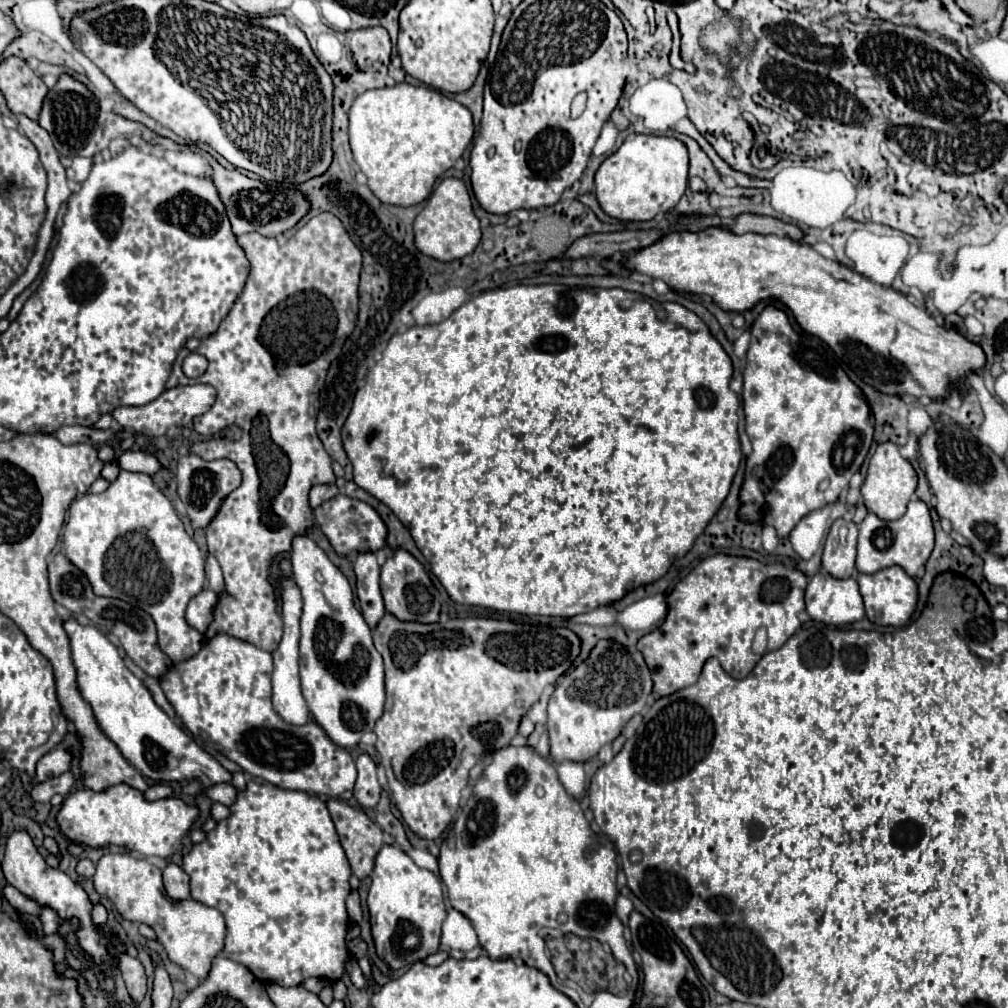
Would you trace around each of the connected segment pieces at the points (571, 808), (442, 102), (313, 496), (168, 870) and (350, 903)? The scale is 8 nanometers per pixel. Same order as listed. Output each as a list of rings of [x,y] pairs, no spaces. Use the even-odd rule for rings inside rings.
[[[507,747],[493,753],[493,763],[485,767],[483,775],[441,845],[439,873],[449,889],[451,905],[471,921],[487,955],[491,959],[521,959],[523,949],[527,951],[527,943],[537,929],[555,927],[607,943],[613,957],[621,961],[631,975],[637,975],[633,955],[623,937],[623,923],[615,913],[617,851],[611,843],[609,849],[591,847],[593,829],[581,805],[567,795],[555,767],[529,747]],[[537,787],[543,789],[543,797],[537,797]]]
[[[397,83],[393,87],[383,89],[369,89],[355,99],[349,111],[349,139],[353,157],[359,169],[367,175],[367,185],[373,195],[387,205],[411,207],[425,201],[437,177],[455,165],[455,161],[473,141],[473,135],[473,117],[463,105],[435,89],[413,87],[409,83]]]
[[[317,485],[317,487],[313,487],[311,493],[309,493],[309,503],[311,503],[311,507],[315,509],[315,507],[319,507],[323,501],[329,501],[331,497],[335,497],[337,493],[339,493],[339,491],[337,491],[335,485]]]
[[[169,863],[163,869],[163,883],[165,883],[167,895],[173,901],[185,901],[189,897],[189,877],[179,865]]]
[[[353,891],[349,895],[349,899],[347,899],[347,913],[349,913],[351,923],[359,923],[361,921],[361,903],[359,903],[357,891]]]

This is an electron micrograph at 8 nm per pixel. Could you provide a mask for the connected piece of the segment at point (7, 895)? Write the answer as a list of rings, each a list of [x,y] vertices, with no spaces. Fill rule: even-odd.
[[[6,884],[2,890],[3,897],[14,907],[18,912],[28,913],[39,916],[42,912],[41,907],[35,901],[24,896],[20,891],[13,886]]]

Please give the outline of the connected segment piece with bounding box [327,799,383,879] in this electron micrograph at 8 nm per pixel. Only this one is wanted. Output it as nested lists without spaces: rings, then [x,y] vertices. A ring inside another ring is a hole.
[[[329,799],[327,809],[333,817],[337,835],[351,863],[353,875],[365,879],[375,865],[375,857],[383,847],[383,831],[361,809],[349,807],[341,799]]]

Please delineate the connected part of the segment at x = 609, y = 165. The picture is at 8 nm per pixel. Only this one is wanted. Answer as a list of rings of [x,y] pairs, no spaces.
[[[631,135],[609,155],[595,173],[595,195],[601,209],[621,221],[651,221],[657,213],[671,211],[687,189],[687,147],[661,135]]]

